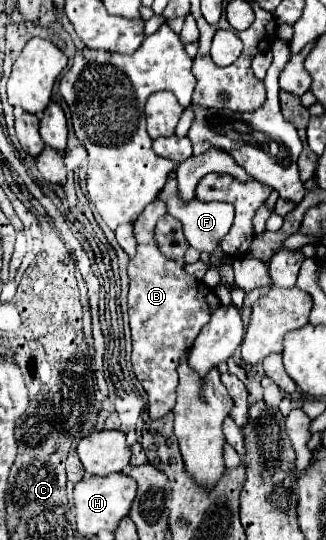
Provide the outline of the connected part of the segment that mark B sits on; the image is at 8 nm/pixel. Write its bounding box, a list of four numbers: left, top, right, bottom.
[129,200,221,420]

